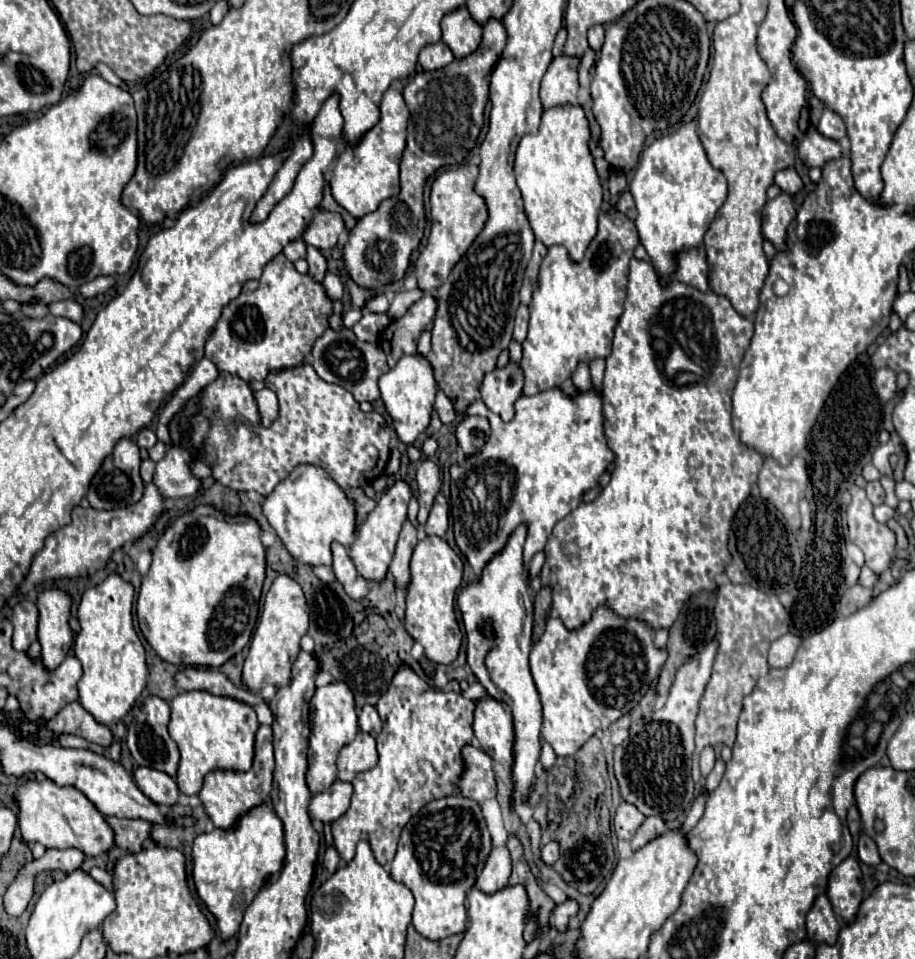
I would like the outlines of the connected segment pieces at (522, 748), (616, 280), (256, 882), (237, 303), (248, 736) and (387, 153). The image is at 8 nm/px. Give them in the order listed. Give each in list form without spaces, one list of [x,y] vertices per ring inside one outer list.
[[[520,524],[512,530],[506,546],[484,566],[480,578],[468,582],[458,596],[466,636],[468,636],[468,666],[474,676],[486,688],[486,692],[506,702],[514,714],[514,766],[512,766],[512,798],[524,800],[524,794],[532,788],[534,766],[540,756],[540,726],[542,706],[534,686],[528,658],[532,648],[532,624],[534,624],[534,596],[530,590],[528,566],[522,558],[528,528]]]
[[[610,208],[608,212],[600,214],[598,220],[598,234],[592,240],[592,244],[586,250],[586,256],[582,262],[574,262],[564,246],[550,246],[548,254],[542,260],[540,274],[538,274],[537,287],[532,294],[530,302],[530,328],[528,336],[522,344],[524,356],[520,360],[520,366],[524,370],[524,394],[532,396],[542,390],[560,386],[564,380],[572,376],[578,362],[590,362],[592,358],[606,358],[612,350],[612,338],[614,328],[618,324],[618,318],[624,310],[624,298],[626,298],[626,282],[628,282],[628,264],[634,256],[634,248],[640,244],[636,224],[624,216],[620,210]]]
[[[260,804],[250,808],[238,818],[238,822],[228,828],[216,828],[204,832],[194,840],[194,884],[198,896],[204,900],[208,910],[216,916],[224,938],[236,936],[242,916],[252,902],[254,894],[262,888],[268,876],[282,870],[286,856],[284,846],[284,826],[270,804]]]
[[[278,254],[264,266],[262,276],[258,280],[246,282],[240,296],[224,308],[214,328],[214,334],[206,342],[206,358],[210,358],[218,366],[218,370],[238,374],[248,382],[254,380],[262,382],[266,378],[266,372],[270,370],[284,370],[308,362],[314,342],[330,326],[328,324],[330,316],[332,316],[332,300],[326,294],[324,284],[312,280],[308,274],[300,274],[284,254]]]
[[[190,690],[170,702],[168,730],[180,750],[178,788],[182,794],[198,794],[210,770],[248,770],[254,758],[254,734],[258,730],[254,706],[230,696],[216,696],[208,690]]]
[[[388,90],[380,104],[380,120],[370,128],[354,146],[348,144],[336,158],[334,174],[330,178],[330,188],[336,202],[346,208],[354,218],[362,218],[374,212],[378,204],[400,192],[398,184],[398,164],[406,146],[406,122],[408,108],[398,90]]]

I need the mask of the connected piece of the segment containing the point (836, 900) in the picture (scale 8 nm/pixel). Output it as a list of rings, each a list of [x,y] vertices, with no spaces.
[[[854,858],[842,860],[830,872],[826,896],[830,898],[834,912],[842,918],[842,922],[854,920],[854,914],[864,898],[860,884],[860,866]]]

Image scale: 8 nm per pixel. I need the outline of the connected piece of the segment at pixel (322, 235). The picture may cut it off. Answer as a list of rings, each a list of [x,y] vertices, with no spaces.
[[[316,210],[312,222],[308,224],[304,232],[306,244],[316,246],[318,250],[334,248],[340,234],[344,232],[344,220],[338,212],[328,212],[328,210]]]

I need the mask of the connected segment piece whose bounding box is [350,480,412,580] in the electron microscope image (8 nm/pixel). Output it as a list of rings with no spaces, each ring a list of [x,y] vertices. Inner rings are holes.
[[[404,480],[394,482],[394,486],[390,486],[380,496],[380,500],[376,502],[376,508],[366,516],[366,522],[360,526],[358,538],[350,546],[350,556],[352,556],[358,572],[366,580],[382,580],[386,576],[386,570],[388,570],[392,556],[394,556],[394,546],[398,542],[398,534],[406,522],[406,512],[408,512],[410,500],[412,500],[410,484]]]

